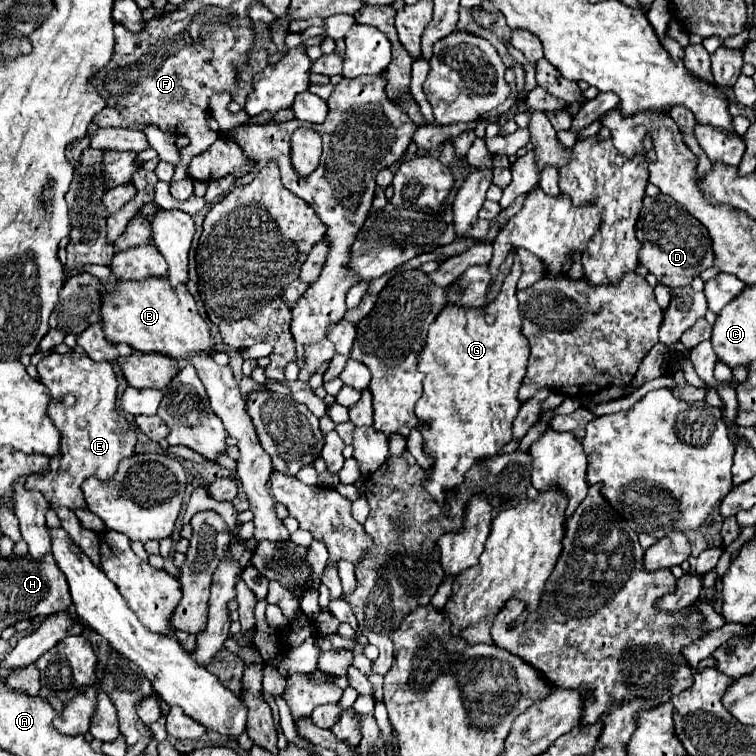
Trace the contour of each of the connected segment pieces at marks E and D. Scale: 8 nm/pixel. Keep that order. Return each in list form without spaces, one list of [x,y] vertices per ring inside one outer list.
[[[65,352],[65,354],[49,354],[45,356],[39,364],[37,364],[37,372],[41,376],[41,382],[49,388],[51,394],[51,404],[49,404],[49,416],[55,422],[59,434],[61,434],[61,452],[59,456],[53,456],[49,460],[49,472],[41,478],[37,478],[37,490],[45,496],[45,500],[51,504],[51,508],[59,508],[65,506],[69,510],[75,508],[85,508],[83,496],[81,496],[81,482],[95,476],[99,480],[107,480],[109,476],[113,476],[113,472],[117,470],[117,464],[125,458],[135,454],[135,428],[133,424],[117,412],[115,408],[115,394],[117,394],[117,378],[113,372],[113,366],[107,360],[101,362],[93,362],[89,356],[85,356],[83,352]]]
[[[645,198],[635,230],[637,240],[643,244],[639,252],[641,264],[667,288],[687,286],[701,274],[701,270],[713,266],[713,250],[705,226],[701,226],[701,222],[685,212],[675,200]]]

